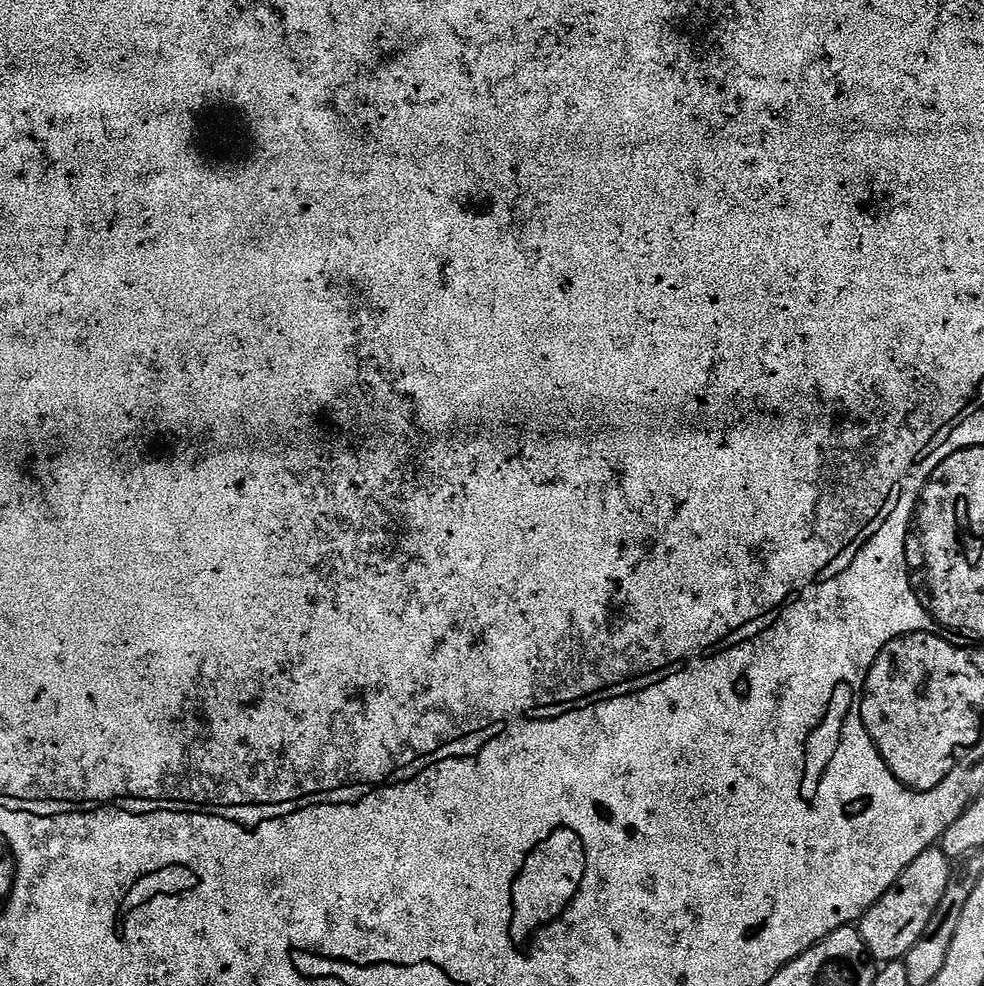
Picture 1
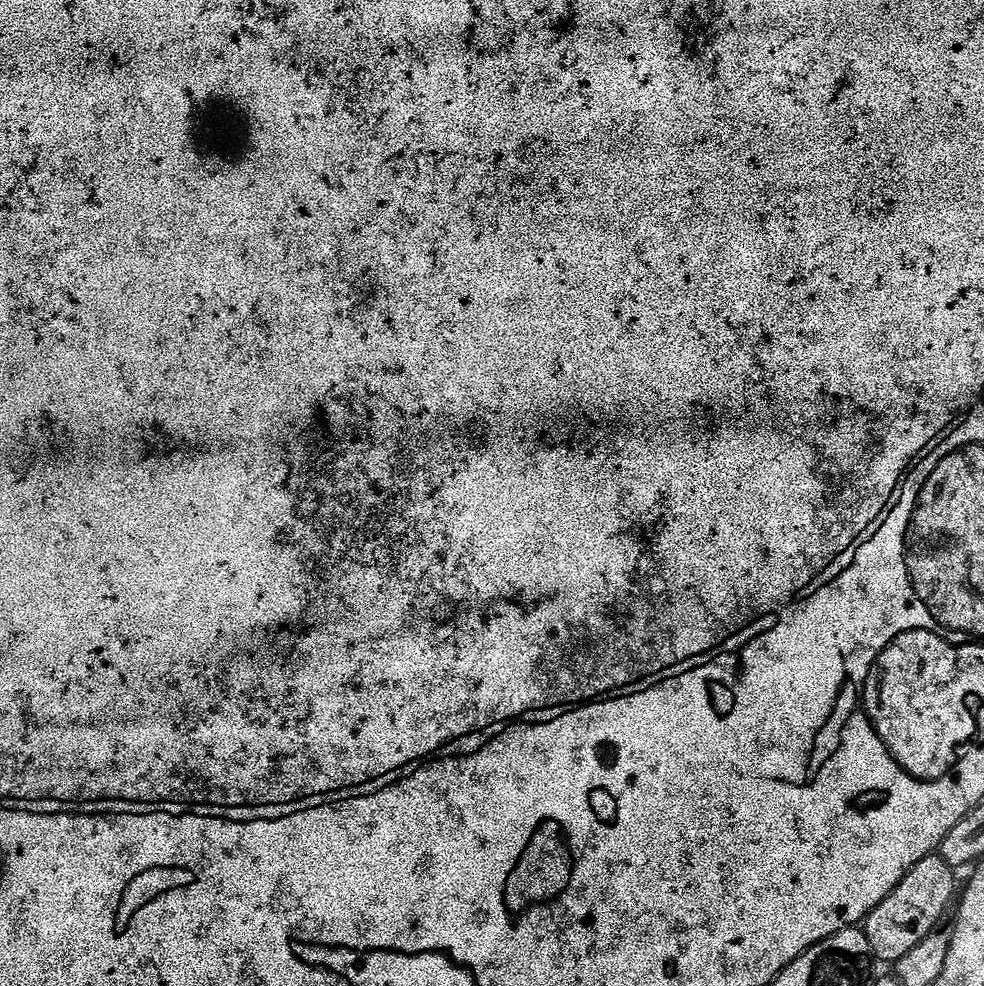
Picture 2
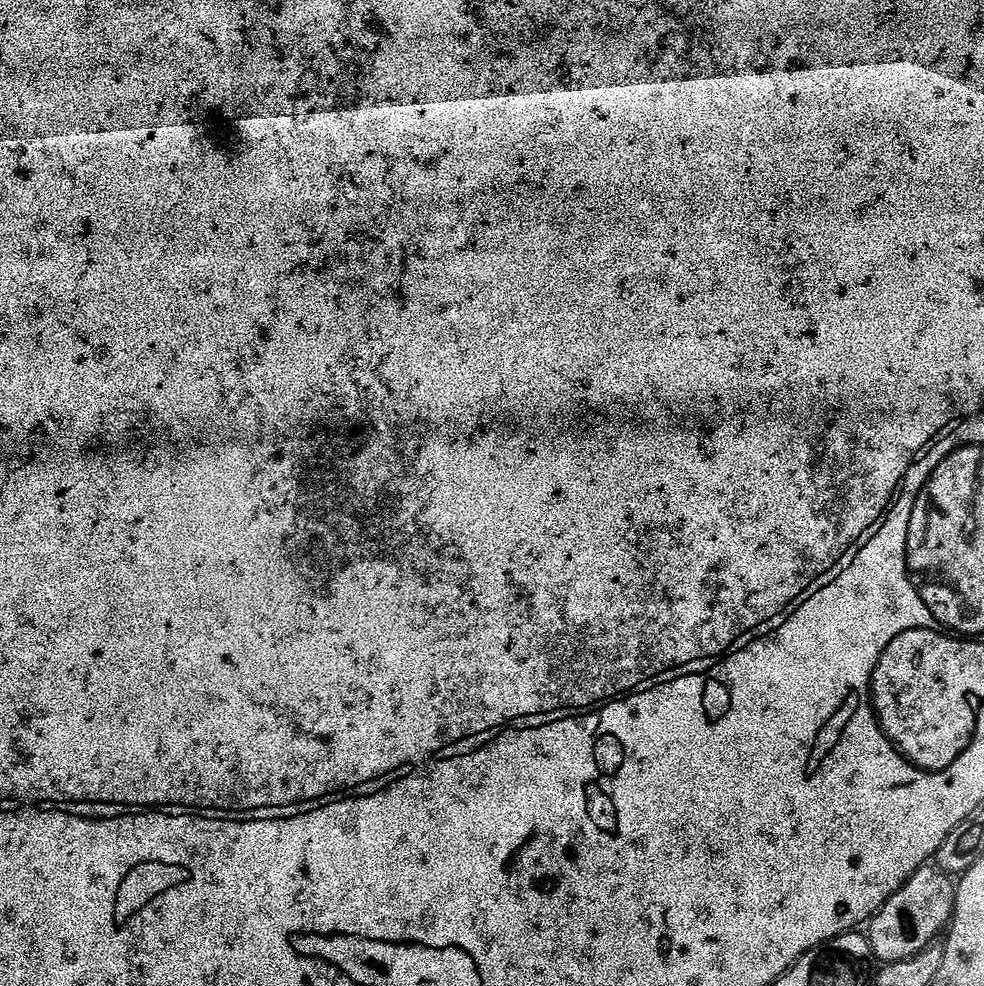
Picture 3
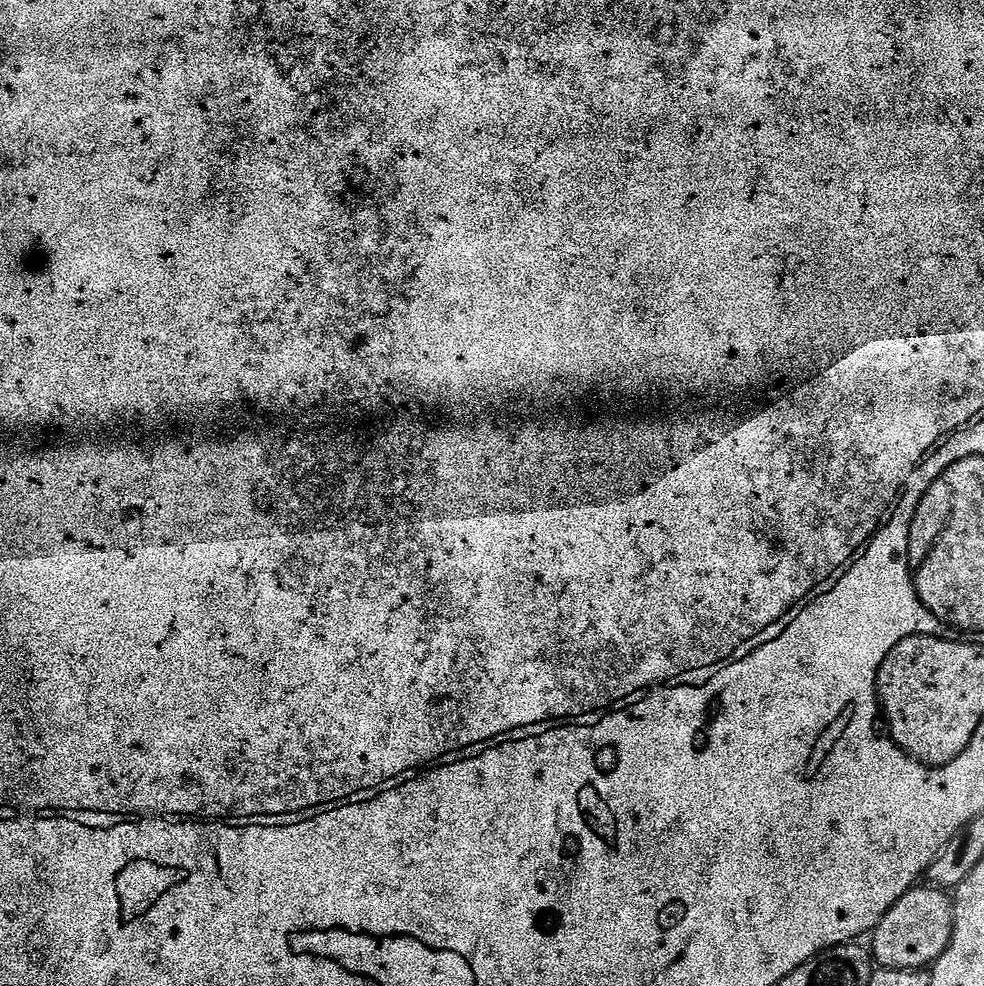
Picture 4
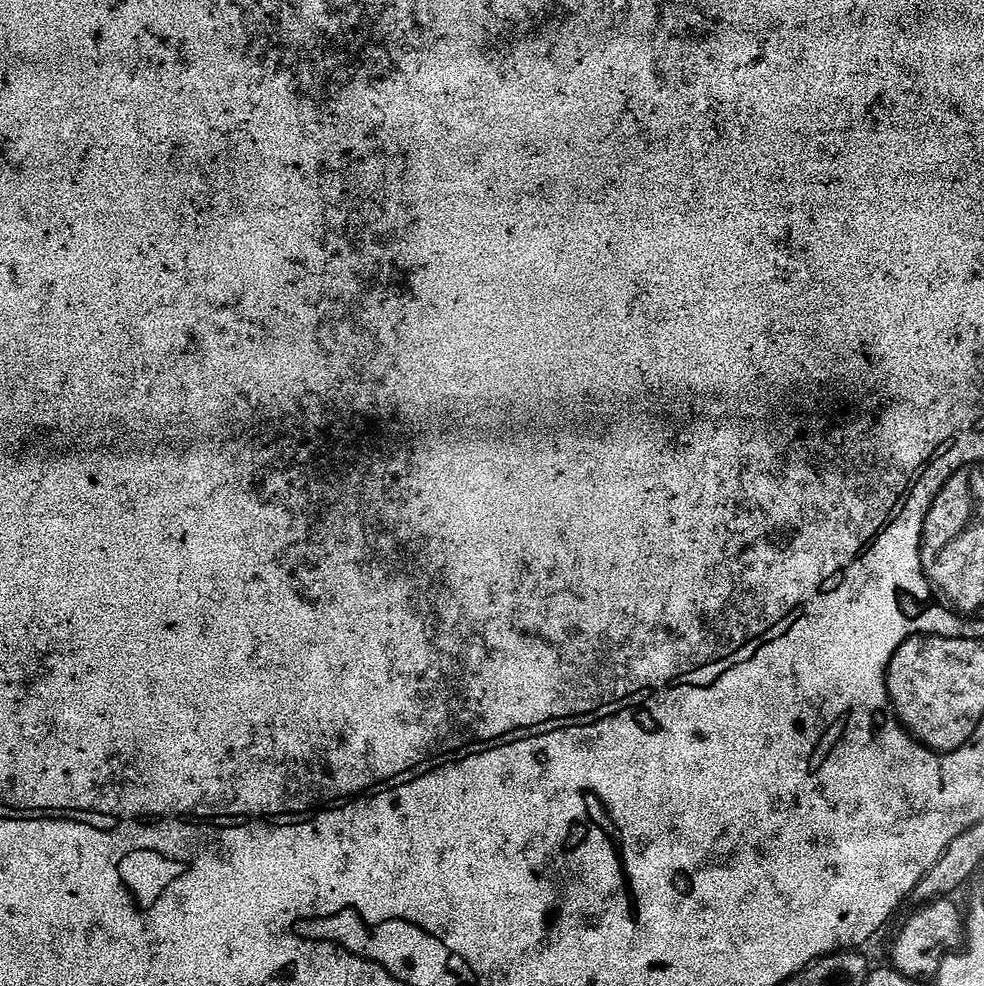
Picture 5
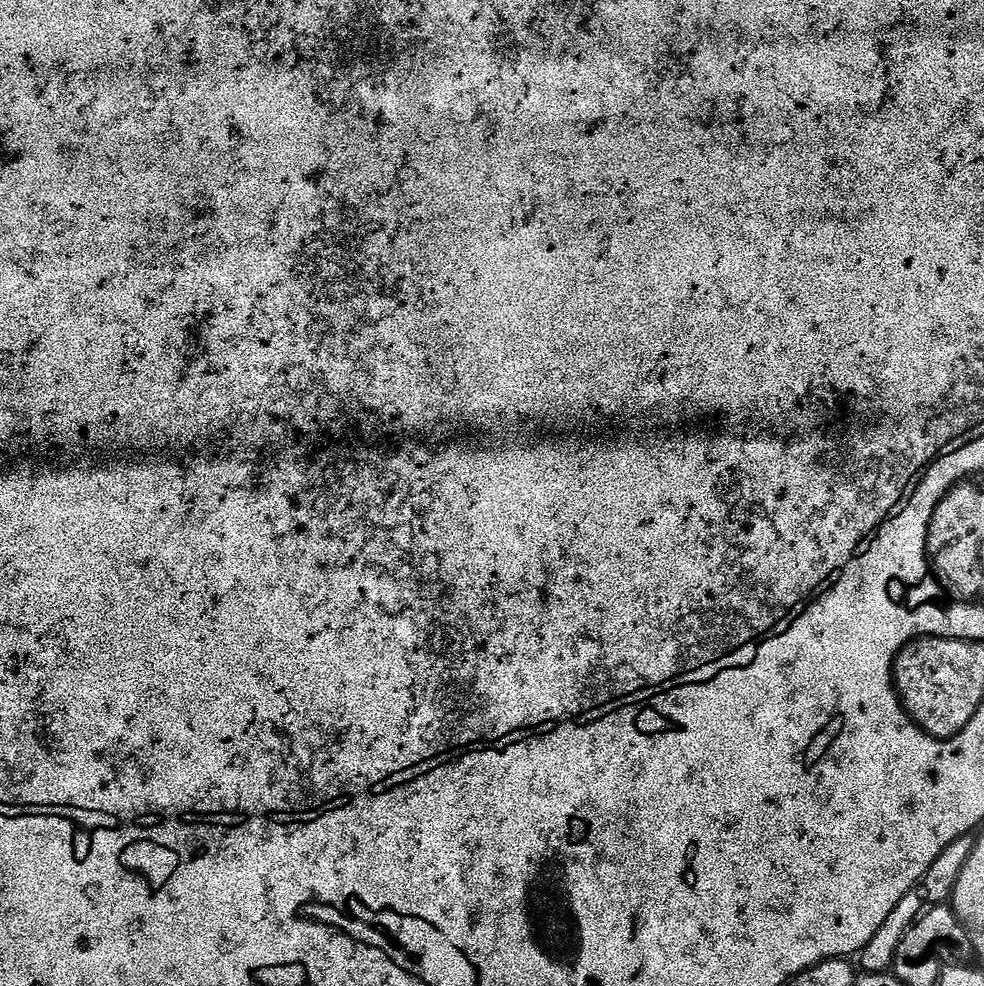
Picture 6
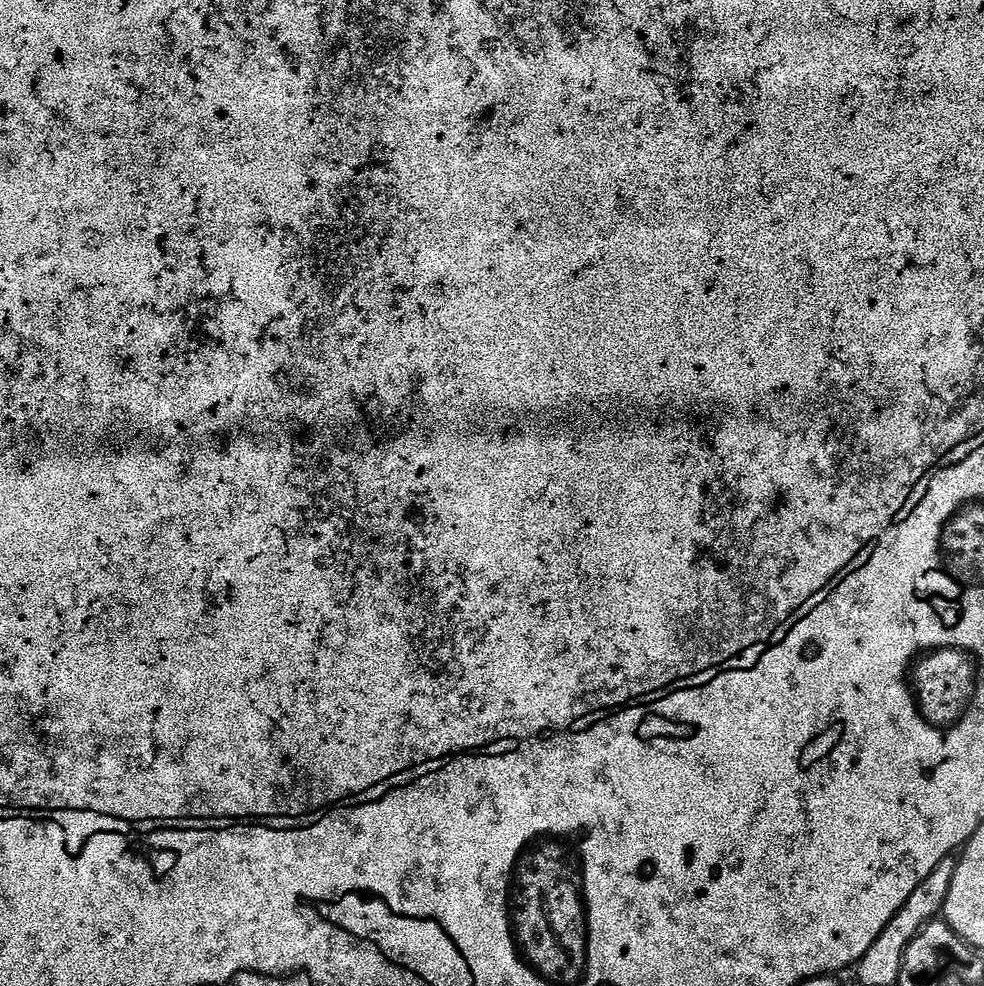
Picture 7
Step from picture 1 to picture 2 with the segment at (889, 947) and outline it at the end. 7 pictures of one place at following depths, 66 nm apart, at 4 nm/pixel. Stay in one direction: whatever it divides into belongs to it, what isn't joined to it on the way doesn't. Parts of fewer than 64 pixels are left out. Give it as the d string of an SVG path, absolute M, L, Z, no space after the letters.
M933 854L922 858L922 862L918 862L918 866L914 866L914 870L910 870L906 874L906 878L902 878L902 882L898 882L898 886L894 886L894 890L883 900L878 902L878 906L863 921L862 931L866 934L866 938L872 947L873 957L877 961L889 960L895 962L902 958L902 954L910 954L910 950L914 950L914 946L918 946L918 942L922 942L930 934L930 930L934 930L934 926L940 920L945 919L948 903L955 901L958 896L958 884L956 888L957 873L954 869L944 861L938 854Z

